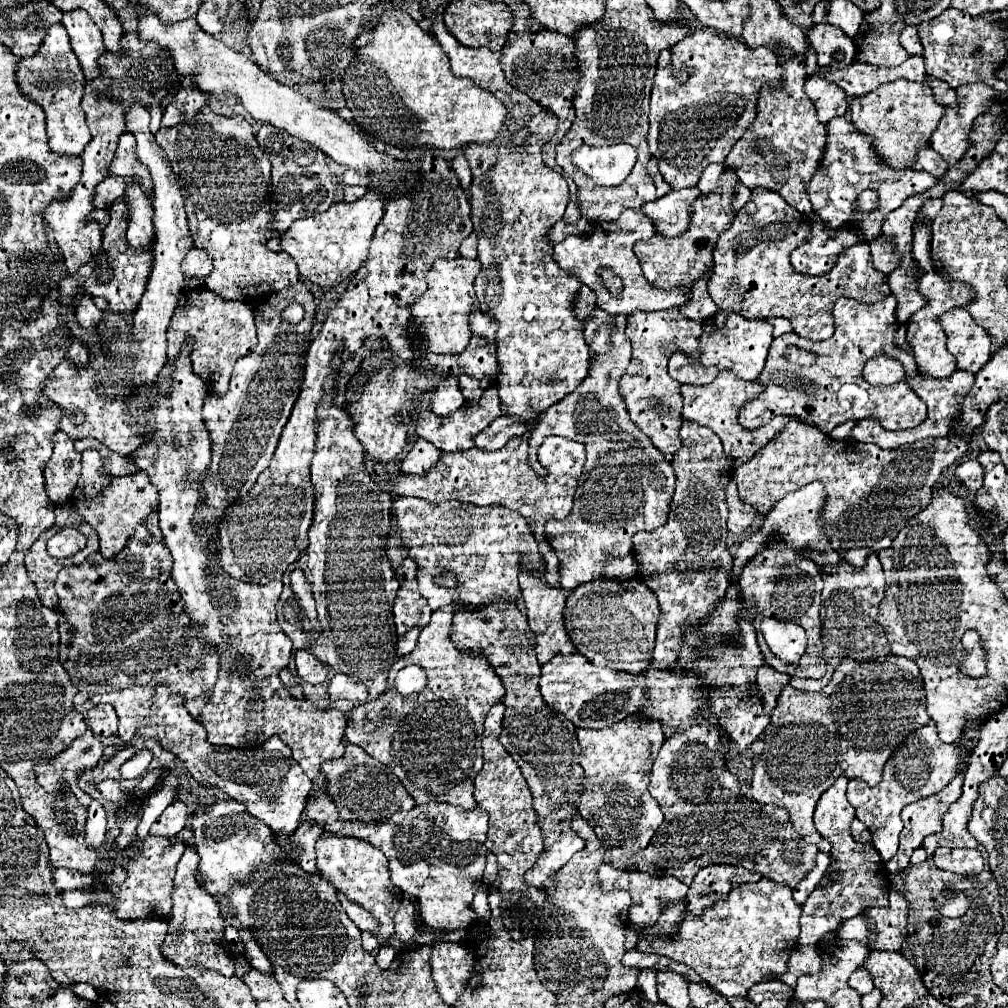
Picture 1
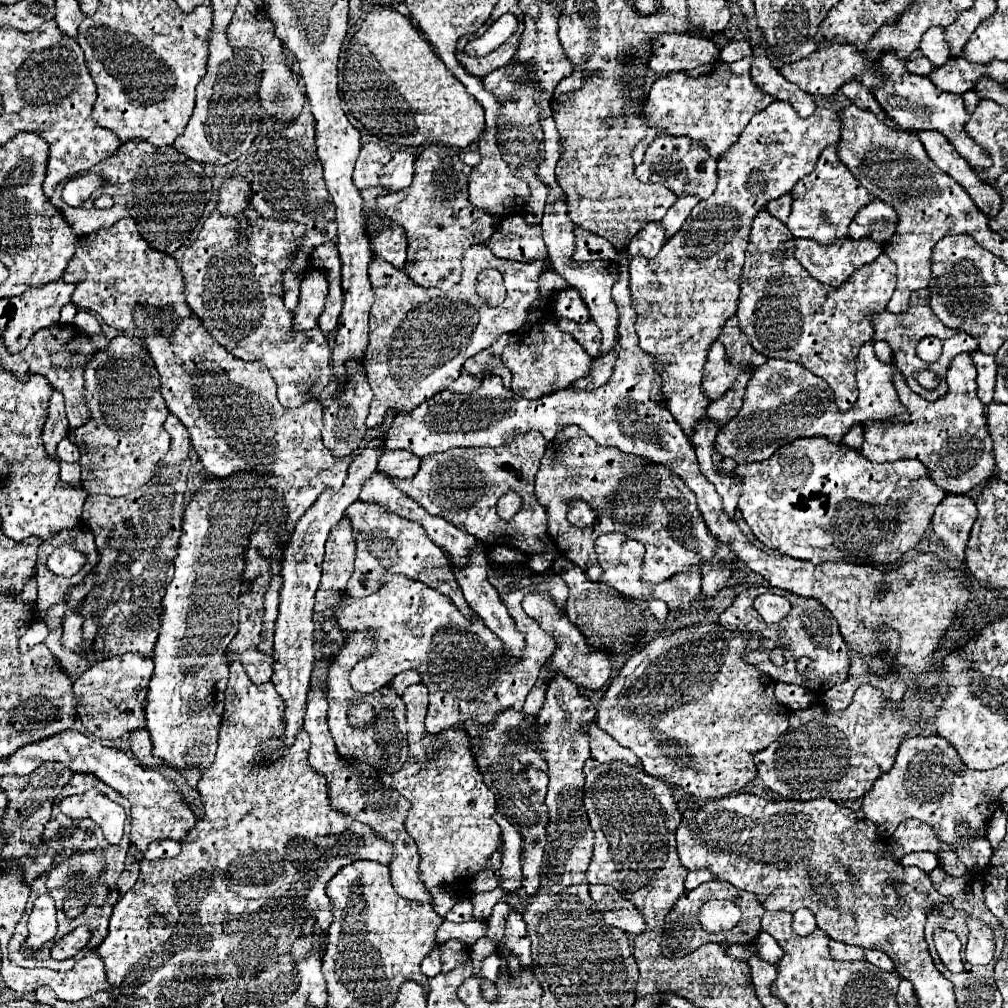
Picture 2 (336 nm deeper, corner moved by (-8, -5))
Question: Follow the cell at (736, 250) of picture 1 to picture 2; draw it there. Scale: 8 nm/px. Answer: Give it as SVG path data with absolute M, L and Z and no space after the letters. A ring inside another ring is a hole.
M764 209L760 211L760 215L754 219L754 225L752 225L740 287L742 291L740 291L736 317L740 321L742 333L748 335L752 347L770 359L776 357L776 359L800 363L802 367L812 371L816 377L822 377L830 385L840 411L852 409L858 397L856 377L854 377L856 355L858 355L858 349L874 335L870 315L884 311L892 297L892 291L896 287L894 261L886 253L882 253L874 263L858 269L840 289L832 289L830 285L824 285L814 277L810 277L810 273L796 261L794 235L788 231L788 227L782 221L778 221Z

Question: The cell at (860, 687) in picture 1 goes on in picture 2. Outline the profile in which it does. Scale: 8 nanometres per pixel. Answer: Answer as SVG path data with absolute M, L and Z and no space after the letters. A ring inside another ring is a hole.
M870 685L860 687L844 711L814 705L794 713L802 713L802 727L786 731L754 757L758 777L784 799L804 801L808 795L824 795L832 801L848 801L866 795L874 781L892 769L896 751L910 731L910 723L902 719L902 711Z

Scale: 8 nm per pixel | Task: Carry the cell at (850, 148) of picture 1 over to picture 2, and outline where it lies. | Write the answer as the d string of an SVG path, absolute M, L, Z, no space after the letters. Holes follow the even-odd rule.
M826 147L816 161L814 171L800 179L796 187L790 191L792 195L792 213L786 221L790 233L794 237L814 239L818 243L832 243L836 239L848 239L848 225L856 211L872 201L870 193L854 179L846 165L840 163L836 155L836 147Z

